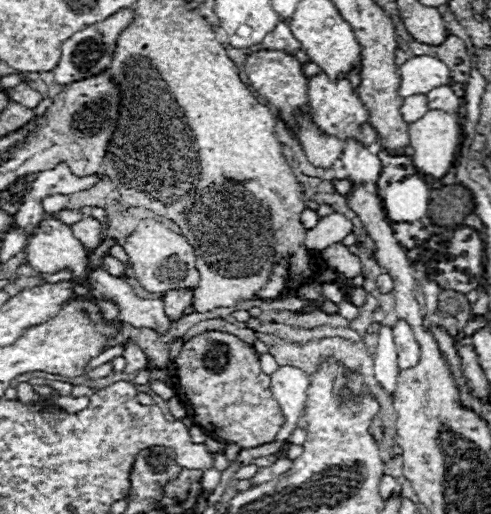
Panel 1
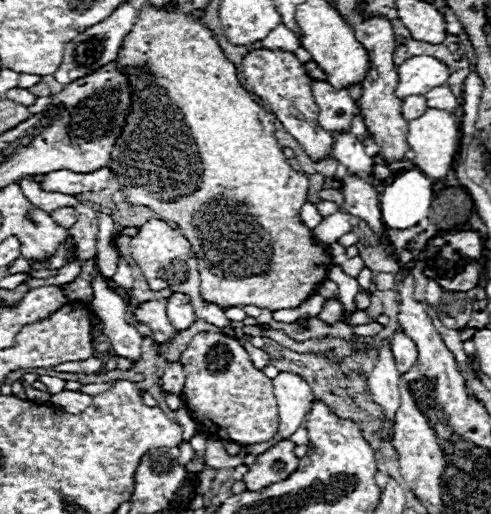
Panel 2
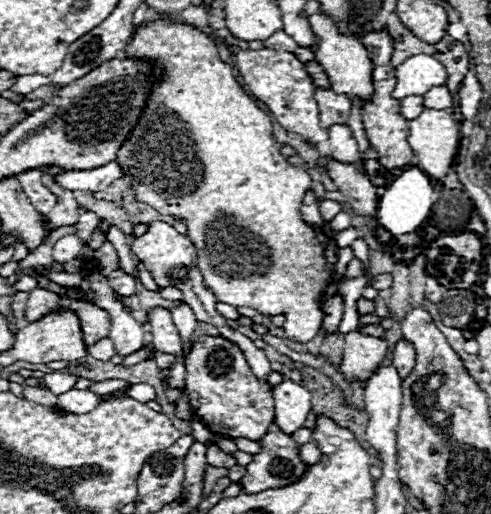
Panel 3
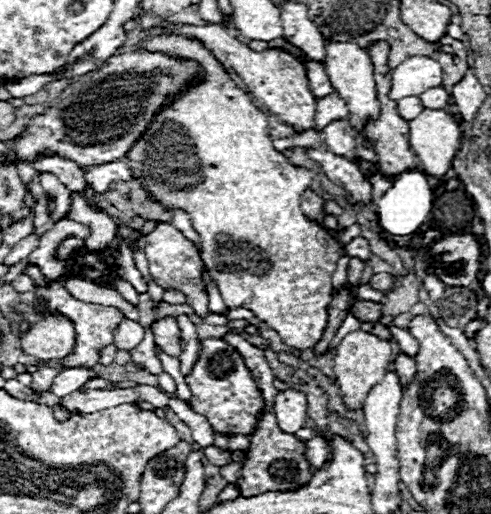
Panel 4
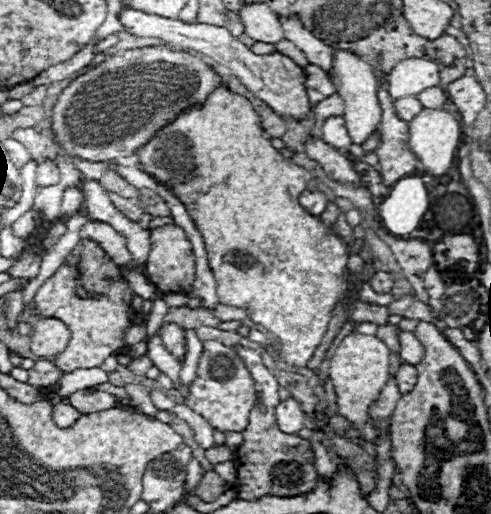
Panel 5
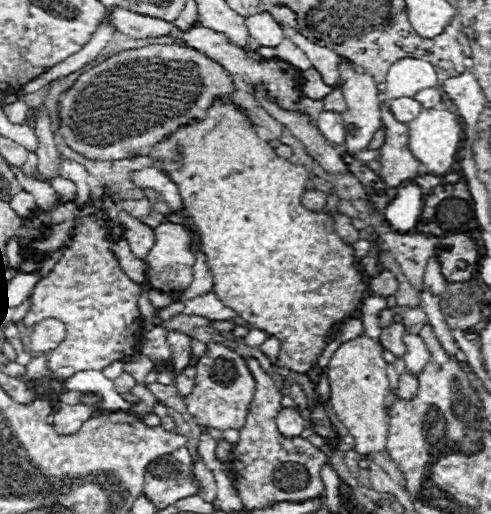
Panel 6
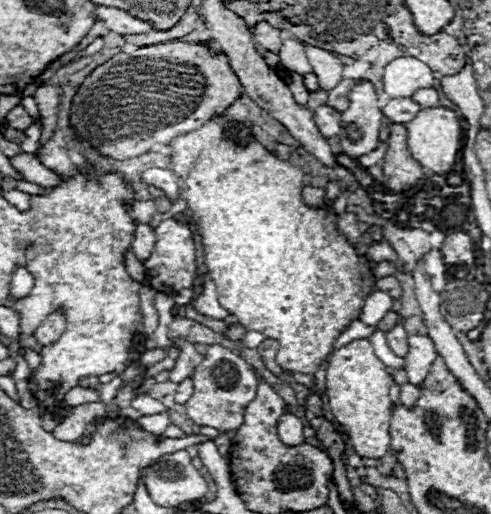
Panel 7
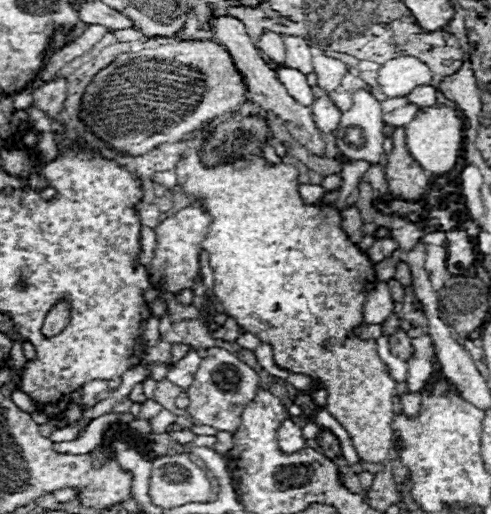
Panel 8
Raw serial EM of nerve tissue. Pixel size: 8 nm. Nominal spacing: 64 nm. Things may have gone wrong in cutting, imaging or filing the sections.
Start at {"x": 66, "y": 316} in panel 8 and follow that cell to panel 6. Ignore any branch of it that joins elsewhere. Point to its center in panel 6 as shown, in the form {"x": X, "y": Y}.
{"x": 48, "y": 334}

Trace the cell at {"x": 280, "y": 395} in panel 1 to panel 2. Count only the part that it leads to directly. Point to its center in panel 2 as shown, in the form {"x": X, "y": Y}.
{"x": 294, "y": 397}

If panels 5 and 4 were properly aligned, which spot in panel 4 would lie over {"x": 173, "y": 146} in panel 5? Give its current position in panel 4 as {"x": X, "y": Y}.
{"x": 173, "y": 146}

